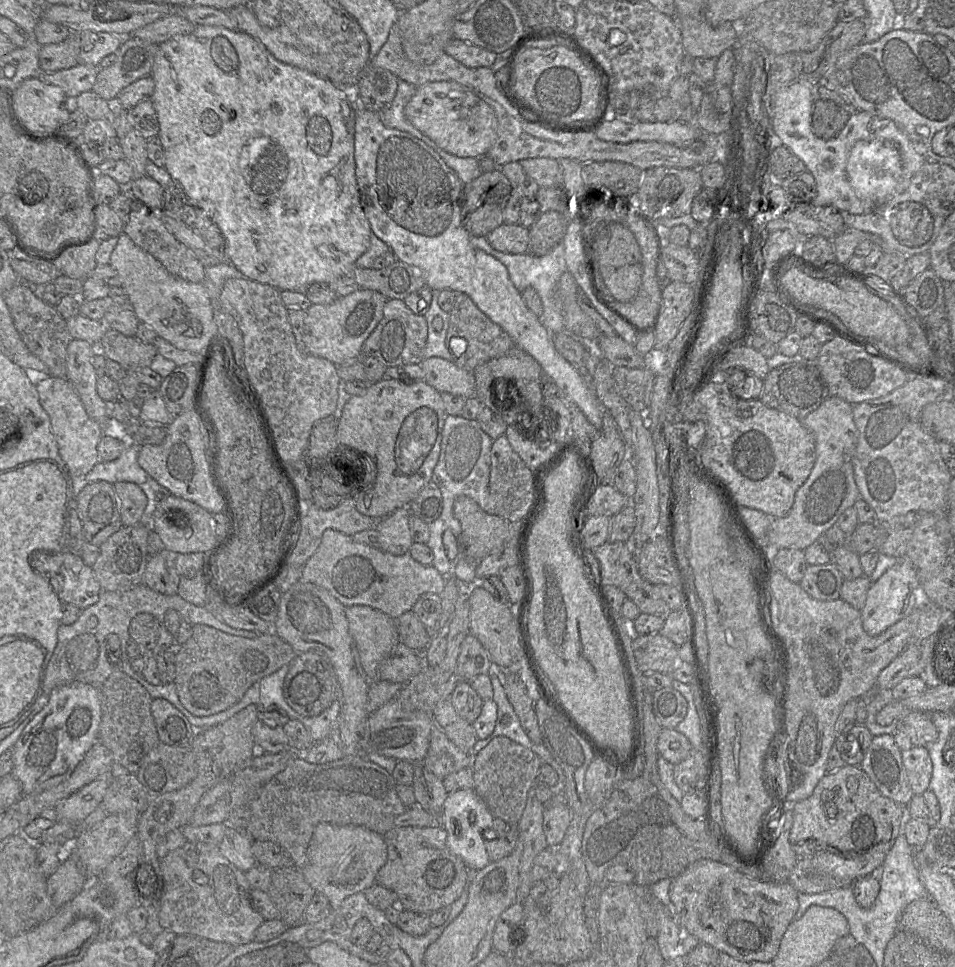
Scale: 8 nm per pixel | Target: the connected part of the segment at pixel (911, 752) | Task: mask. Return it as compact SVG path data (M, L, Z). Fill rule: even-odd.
M912 746L901 751L901 759L913 794L922 795L929 789L932 776L932 761L927 748Z

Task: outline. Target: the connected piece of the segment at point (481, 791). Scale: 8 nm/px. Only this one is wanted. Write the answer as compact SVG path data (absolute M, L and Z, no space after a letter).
M505 736L494 737L472 757L473 790L483 799L494 818L517 824L524 811L527 794L537 783L541 763L531 749Z

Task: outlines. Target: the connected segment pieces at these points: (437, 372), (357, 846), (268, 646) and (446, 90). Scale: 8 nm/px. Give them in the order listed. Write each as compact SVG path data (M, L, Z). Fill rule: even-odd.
M441 357L425 358L420 367L423 380L439 393L447 392L465 398L475 395L473 371L465 370L453 361Z
M321 822L314 829L301 872L316 892L327 897L330 908L338 910L345 898L376 883L376 874L386 859L387 846L383 835L364 826Z
M197 624L192 626L190 638L176 648L175 678L176 693L185 709L194 716L204 717L222 712L238 703L245 692L262 678L289 665L296 657L293 647L271 629L254 639L229 635L213 627Z
M430 82L417 87L404 109L406 119L444 151L458 157L481 158L496 140L493 109L467 87L456 82Z

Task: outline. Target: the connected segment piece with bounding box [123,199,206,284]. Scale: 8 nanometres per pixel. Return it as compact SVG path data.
M133 199L128 220L124 224L123 233L144 251L157 259L165 269L173 276L179 277L189 282L202 283L206 279L205 267L183 243L167 229L160 215L153 212L143 203Z

